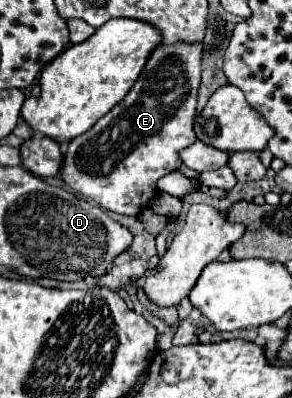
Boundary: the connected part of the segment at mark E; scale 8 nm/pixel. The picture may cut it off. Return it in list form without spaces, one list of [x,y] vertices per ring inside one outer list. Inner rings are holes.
[[[172,44],[158,46],[148,58],[144,72],[126,94],[126,98],[116,104],[106,116],[102,116],[88,132],[74,138],[68,146],[64,168],[60,176],[78,194],[94,200],[98,206],[118,212],[118,214],[140,214],[148,200],[156,194],[156,180],[164,174],[176,170],[180,162],[180,150],[196,142],[194,136],[194,116],[196,116],[196,94],[200,86],[200,62],[202,46],[198,44]]]

